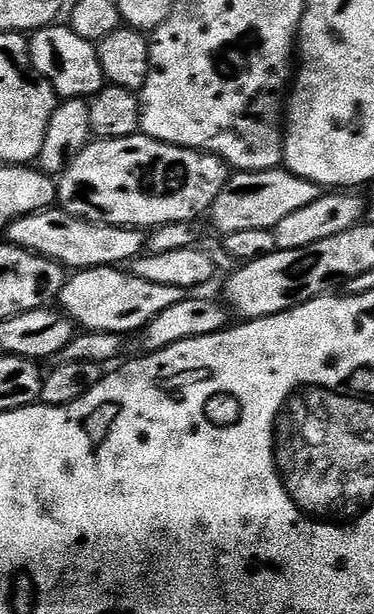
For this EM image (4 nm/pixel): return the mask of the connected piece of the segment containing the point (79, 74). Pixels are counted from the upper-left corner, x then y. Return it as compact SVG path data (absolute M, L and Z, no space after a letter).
M55 23L39 29L29 38L30 58L34 69L54 88L62 99L93 99L107 84L100 67L98 46L88 39L80 39L65 24Z

